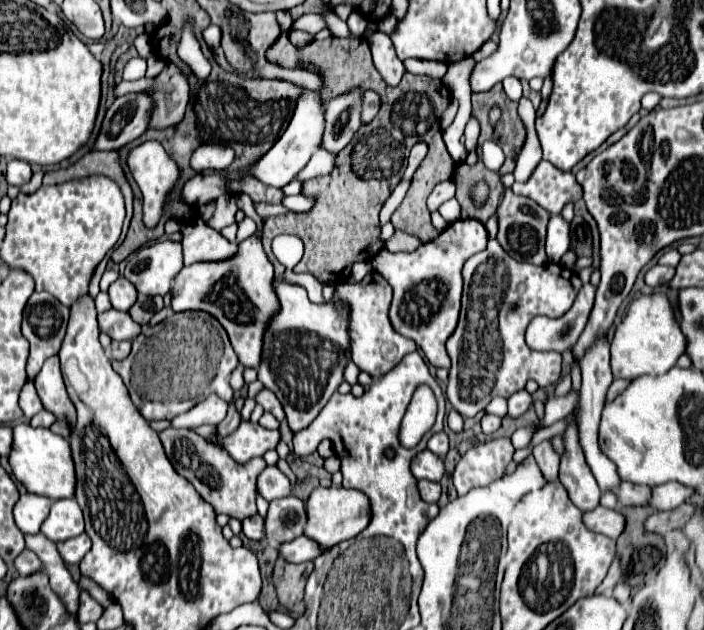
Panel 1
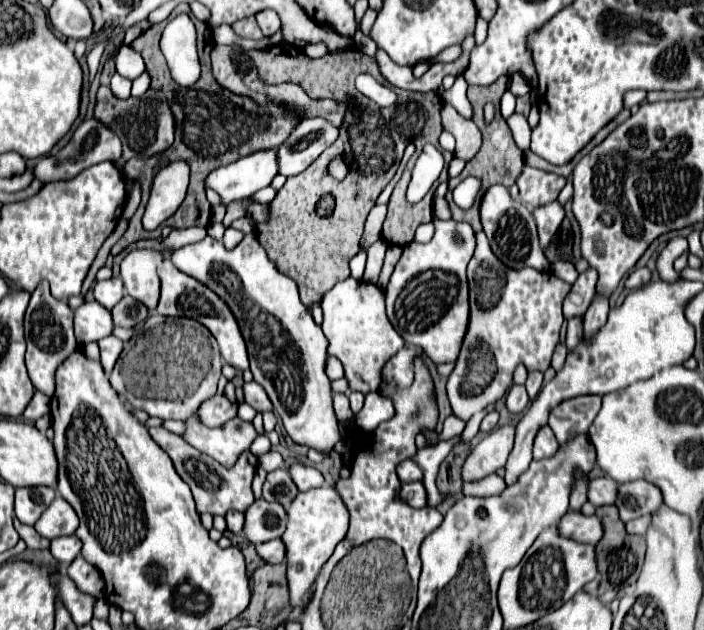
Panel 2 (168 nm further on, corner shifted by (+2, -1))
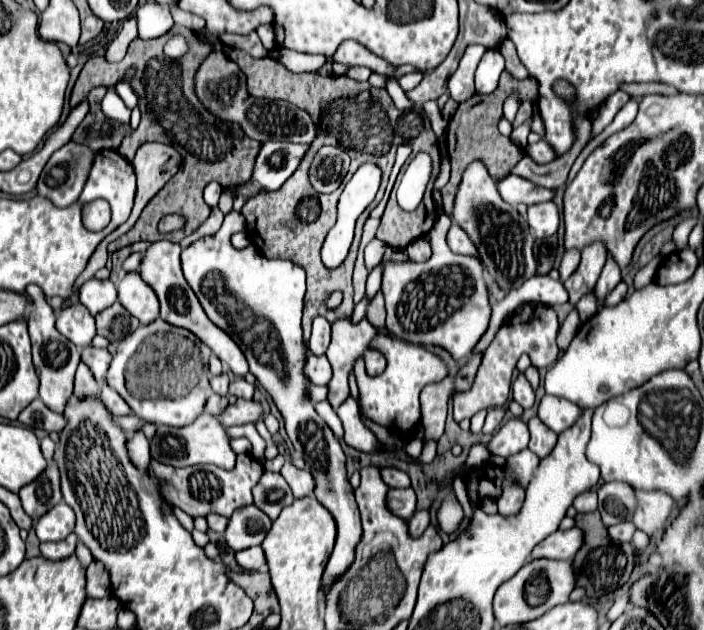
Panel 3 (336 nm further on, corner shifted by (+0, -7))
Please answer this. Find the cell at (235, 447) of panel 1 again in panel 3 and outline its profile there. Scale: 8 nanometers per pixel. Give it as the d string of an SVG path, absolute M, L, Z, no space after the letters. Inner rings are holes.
M202 412L192 424L182 426L182 428L172 428L172 426L158 426L154 438L150 440L150 456L162 464L174 466L174 468L182 468L182 466L194 466L194 464L216 464L222 466L224 470L234 468L236 462L236 454L232 452L230 444L228 444L228 436L222 428L222 424Z

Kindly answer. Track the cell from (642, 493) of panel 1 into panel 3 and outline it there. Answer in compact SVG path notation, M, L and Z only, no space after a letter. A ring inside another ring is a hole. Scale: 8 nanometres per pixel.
M586 490L586 492L582 492L582 494L578 494L576 498L574 498L574 504L572 504L574 508L576 508L576 512L594 512L596 510L596 492L594 490Z

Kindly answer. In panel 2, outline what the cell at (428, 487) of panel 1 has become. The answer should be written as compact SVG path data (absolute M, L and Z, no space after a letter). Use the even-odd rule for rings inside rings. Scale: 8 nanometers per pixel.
M410 482L410 484L402 484L400 490L400 498L406 500L410 506L414 508L424 508L426 506L426 490L422 482Z

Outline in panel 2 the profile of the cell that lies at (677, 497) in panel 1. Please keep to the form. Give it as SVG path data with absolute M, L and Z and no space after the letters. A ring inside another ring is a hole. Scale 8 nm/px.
M626 482L618 488L616 506L620 510L620 518L624 522L630 522L644 514L652 514L652 510L658 510L662 506L662 494L650 482Z

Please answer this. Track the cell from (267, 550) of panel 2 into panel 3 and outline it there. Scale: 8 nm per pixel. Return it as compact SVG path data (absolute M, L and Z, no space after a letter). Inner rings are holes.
M260 546L240 550L234 554L234 558L236 558L236 564L244 570L264 570L266 568L266 558Z

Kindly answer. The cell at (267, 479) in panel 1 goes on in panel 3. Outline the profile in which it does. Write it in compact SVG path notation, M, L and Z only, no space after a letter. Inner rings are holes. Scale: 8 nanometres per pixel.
M264 472L262 480L258 480L258 484L254 486L254 504L272 520L284 506L292 504L292 500L292 490L278 472Z

